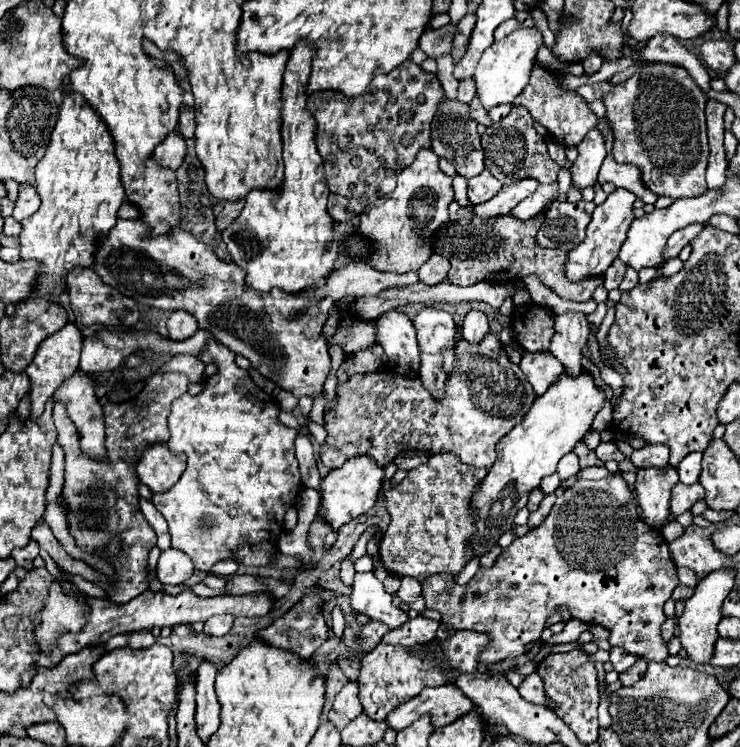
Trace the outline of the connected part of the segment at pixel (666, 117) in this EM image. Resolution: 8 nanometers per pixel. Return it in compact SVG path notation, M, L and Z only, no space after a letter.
M651 64L623 84L615 86L605 98L607 116L613 124L613 158L619 164L637 164L647 188L655 194L685 198L707 190L707 96L693 82L683 66Z

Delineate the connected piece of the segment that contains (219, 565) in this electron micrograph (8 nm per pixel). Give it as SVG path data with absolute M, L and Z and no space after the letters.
M225 559L217 562L212 568L211 573L223 578L228 578L236 573L239 564L233 559Z

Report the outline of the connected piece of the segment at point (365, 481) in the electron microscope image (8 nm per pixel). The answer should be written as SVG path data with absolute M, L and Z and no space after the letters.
M355 456L353 460L347 460L341 468L331 470L327 478L321 482L321 502L327 508L325 520L333 526L333 530L339 530L345 522L369 512L373 504L377 502L379 490L383 486L383 468L371 458L371 456Z

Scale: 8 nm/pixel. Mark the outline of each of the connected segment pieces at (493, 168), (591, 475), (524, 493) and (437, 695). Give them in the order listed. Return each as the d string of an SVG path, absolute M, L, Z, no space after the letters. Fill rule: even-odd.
M513 106L509 116L505 116L501 122L495 122L481 134L481 144L485 152L485 168L493 176L497 176L497 180L501 180L503 184L513 184L515 180L521 180L521 178L537 178L541 184L549 184L557 180L559 166L555 162L547 162L549 156L547 156L545 140L535 130L533 124L535 120L527 108ZM537 154L543 156L543 162L535 160Z
M591 466L585 469L581 469L577 474L578 480L589 479L589 480L600 480L607 477L609 471L604 467Z
M581 370L579 376L565 372L547 388L543 396L535 400L521 424L497 442L497 460L473 496L473 506L479 510L479 530L473 536L477 556L489 552L489 548L497 544L499 536L513 526L517 510L527 506L529 492L541 484L541 478L553 474L557 462L569 454L577 442L581 442L583 434L593 424L593 416L605 406L605 402L607 394L595 384L593 374L587 370Z
M443 684L437 688L423 688L419 696L397 706L387 718L391 728L401 730L417 718L421 718L423 714L431 714L435 728L441 728L451 724L471 708L473 702L455 684Z

